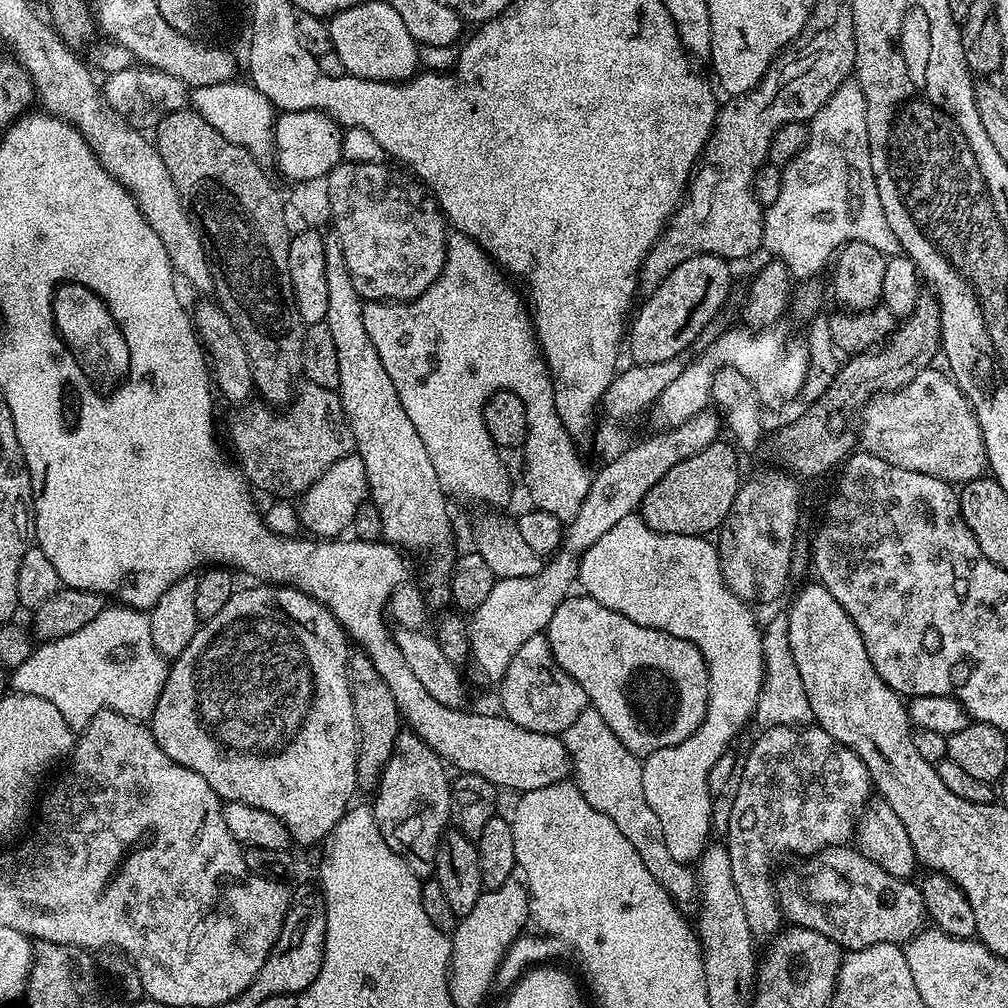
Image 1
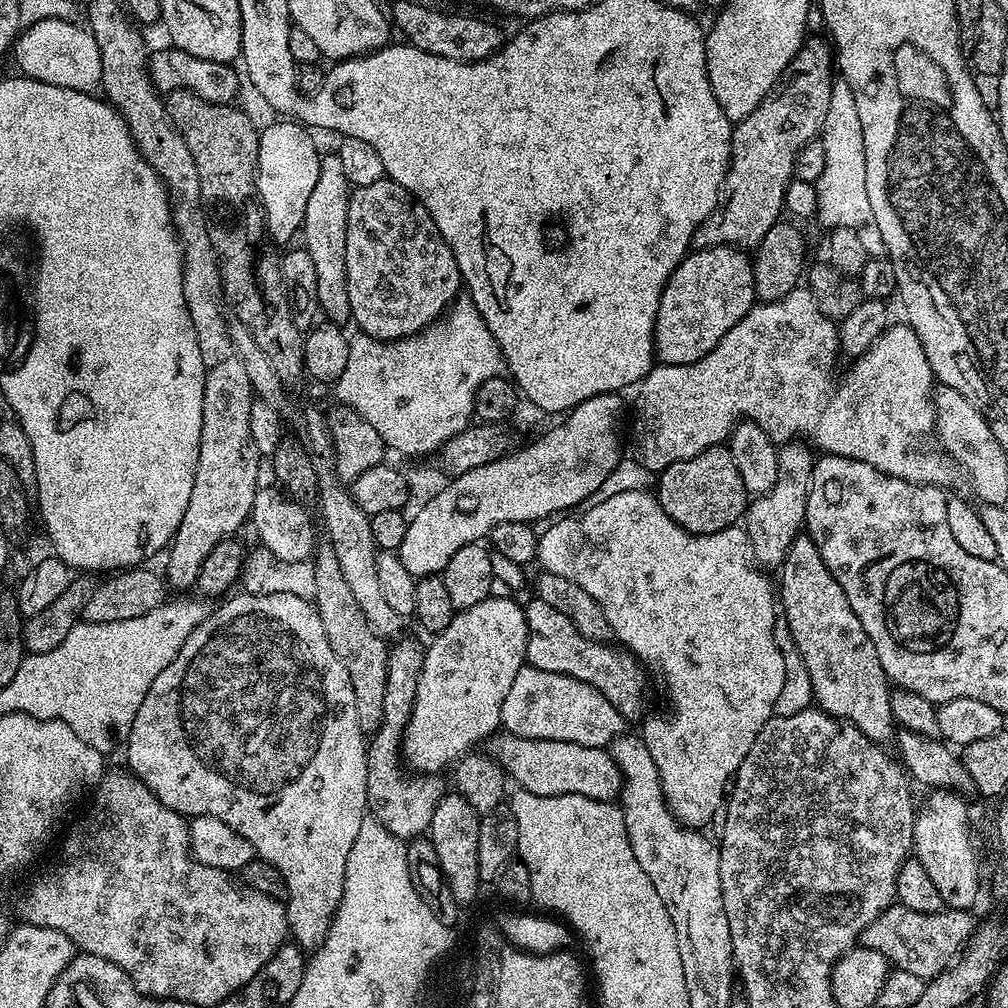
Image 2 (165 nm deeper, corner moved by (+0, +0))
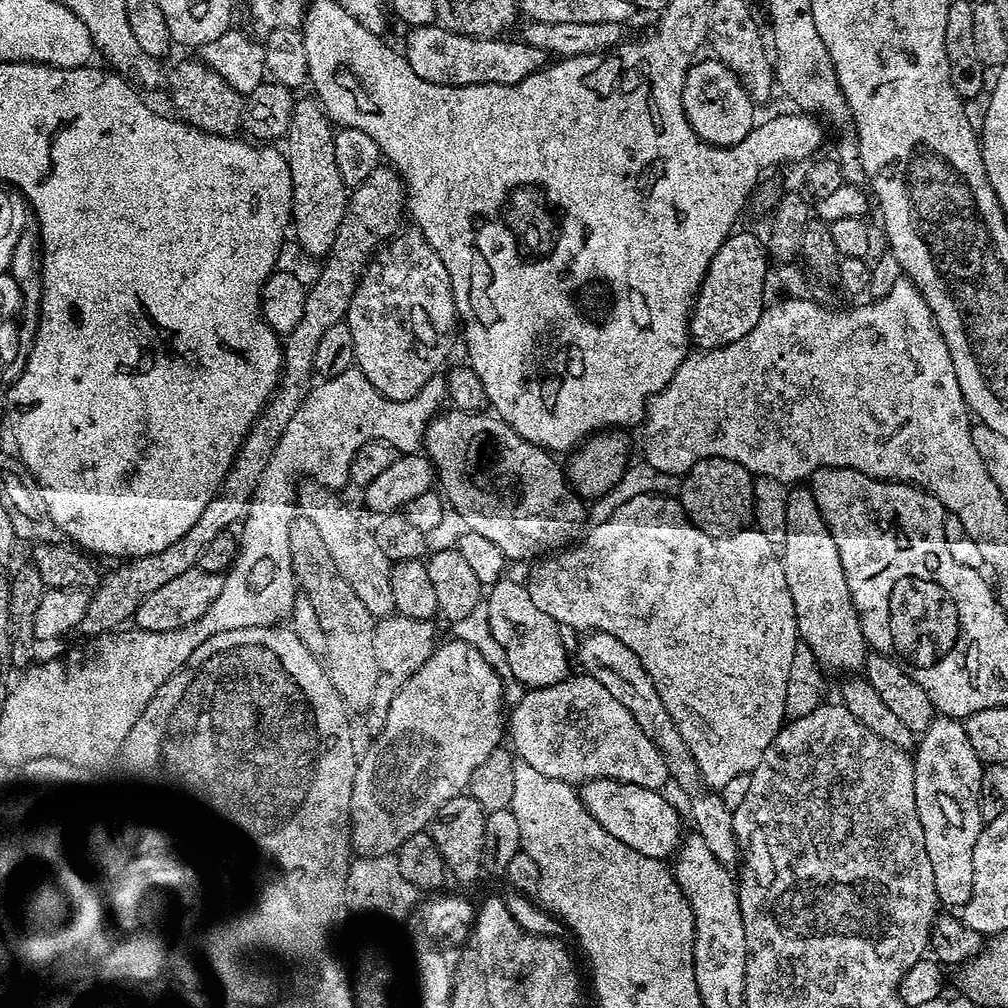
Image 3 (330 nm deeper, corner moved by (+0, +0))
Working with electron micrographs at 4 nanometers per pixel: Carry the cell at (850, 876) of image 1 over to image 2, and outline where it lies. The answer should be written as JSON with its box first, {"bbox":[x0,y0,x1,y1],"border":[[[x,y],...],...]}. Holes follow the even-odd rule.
{"bbox":[859,902,978,982],"border":[[[893,902],[881,916],[874,918],[874,922],[870,922],[870,926],[864,928],[860,933],[859,943],[870,950],[878,950],[878,954],[885,956],[893,969],[906,974],[918,974],[918,978],[927,982],[942,970],[946,970],[948,965],[964,951],[965,944],[972,939],[978,923],[977,917],[972,917],[972,914],[971,911],[963,908],[948,908],[934,914],[922,914],[910,910],[905,904]]]}

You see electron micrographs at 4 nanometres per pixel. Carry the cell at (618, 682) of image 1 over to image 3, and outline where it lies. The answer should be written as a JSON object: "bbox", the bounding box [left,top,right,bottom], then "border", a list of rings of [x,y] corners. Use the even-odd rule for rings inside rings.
{"bbox":[486,579,574,677],"border":[[[497,579],[496,583],[491,585],[486,592],[486,600],[488,596],[488,612],[486,611],[486,619],[488,628],[492,631],[492,636],[498,642],[498,646],[504,652],[504,660],[510,667],[516,671],[517,677],[522,676],[544,676],[548,677],[552,674],[562,674],[573,667],[574,656],[571,651],[564,649],[564,636],[561,625],[557,624],[554,618],[550,618],[550,614],[546,614],[546,610],[538,610],[534,598],[530,598],[525,585],[519,580]]]}

